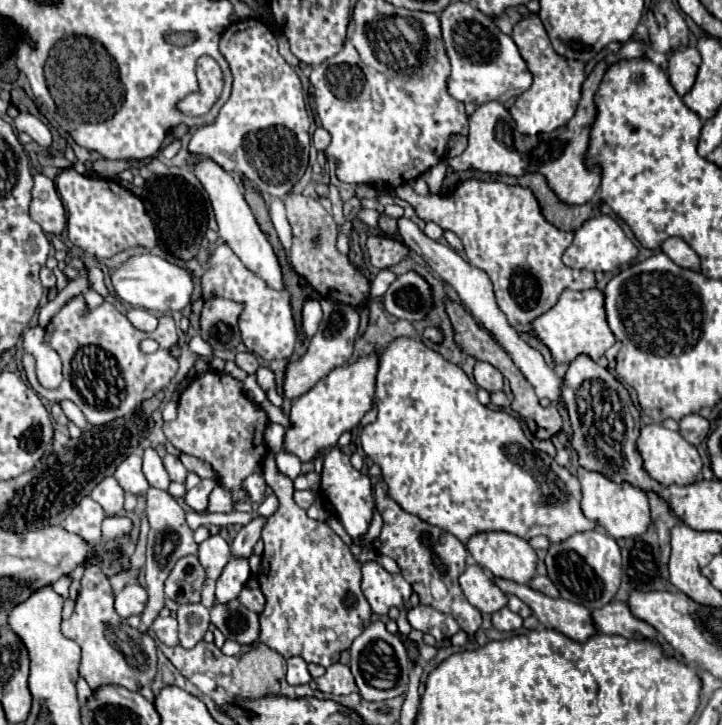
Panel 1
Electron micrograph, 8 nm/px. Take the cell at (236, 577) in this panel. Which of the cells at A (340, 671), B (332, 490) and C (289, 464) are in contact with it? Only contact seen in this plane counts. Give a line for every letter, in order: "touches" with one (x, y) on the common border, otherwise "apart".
A: apart
B: apart
C: apart

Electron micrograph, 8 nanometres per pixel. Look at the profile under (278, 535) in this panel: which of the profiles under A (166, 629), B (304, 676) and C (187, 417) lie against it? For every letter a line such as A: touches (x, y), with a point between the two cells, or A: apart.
A: apart
B: touches (299, 657)
C: touches (263, 460)

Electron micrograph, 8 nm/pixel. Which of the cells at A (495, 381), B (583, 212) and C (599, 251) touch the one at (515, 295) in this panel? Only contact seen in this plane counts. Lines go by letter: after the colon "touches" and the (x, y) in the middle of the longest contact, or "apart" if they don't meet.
A: apart
B: touches (537, 201)
C: touches (572, 267)

